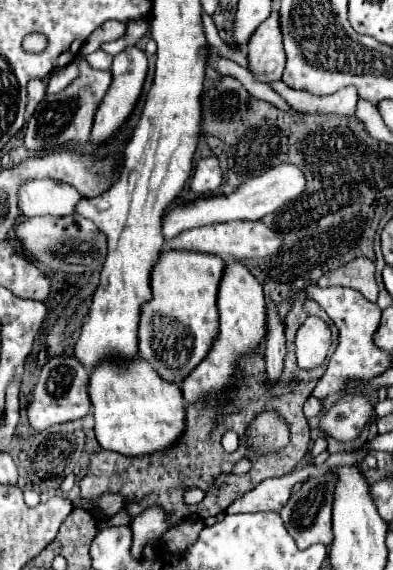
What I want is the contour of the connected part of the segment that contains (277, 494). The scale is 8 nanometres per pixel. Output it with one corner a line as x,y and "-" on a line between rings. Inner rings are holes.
314,464
297,469
285,477
271,477
261,481
255,489
245,493
241,499
231,503
227,507
227,515
235,513
255,513
255,511
279,511
291,497
291,487
295,483
305,481
307,477
313,477
319,467

